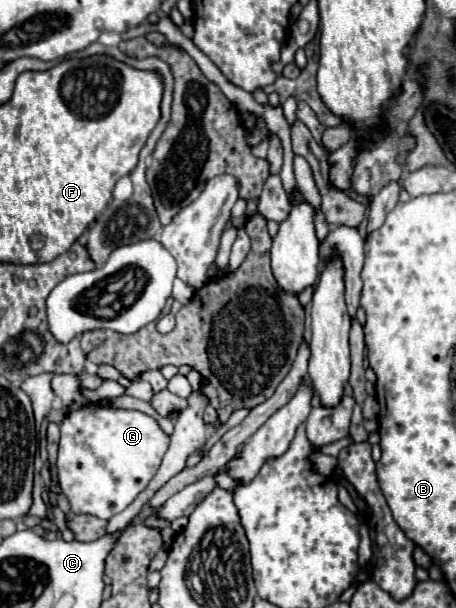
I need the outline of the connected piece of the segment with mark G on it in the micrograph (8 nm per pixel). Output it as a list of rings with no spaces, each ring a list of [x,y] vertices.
[[[85,405],[81,409],[73,409],[65,415],[59,441],[57,455],[57,479],[63,495],[69,499],[69,507],[73,515],[95,515],[99,519],[111,519],[119,511],[127,509],[135,495],[147,487],[147,483],[155,477],[161,459],[169,447],[169,435],[163,433],[159,423],[139,411],[115,409],[111,405]]]

